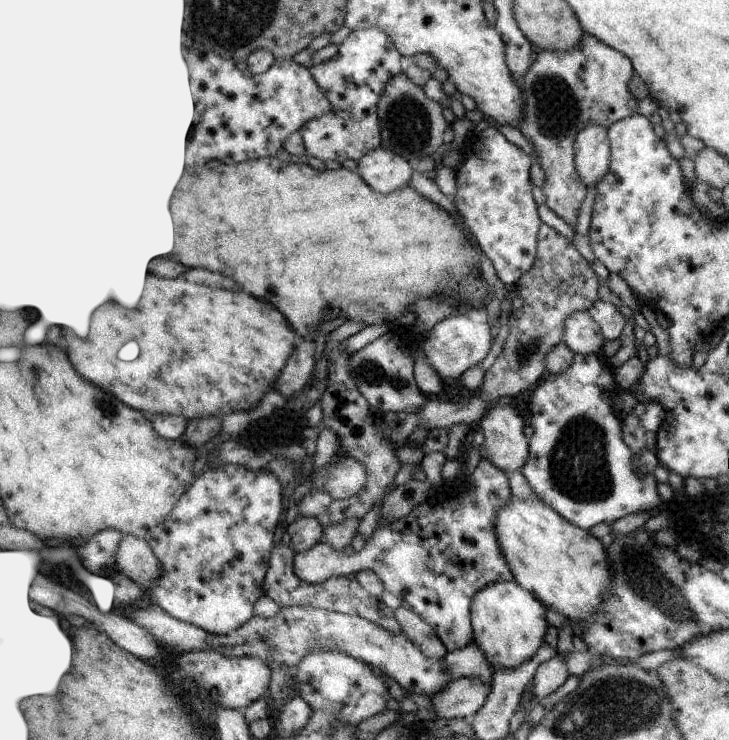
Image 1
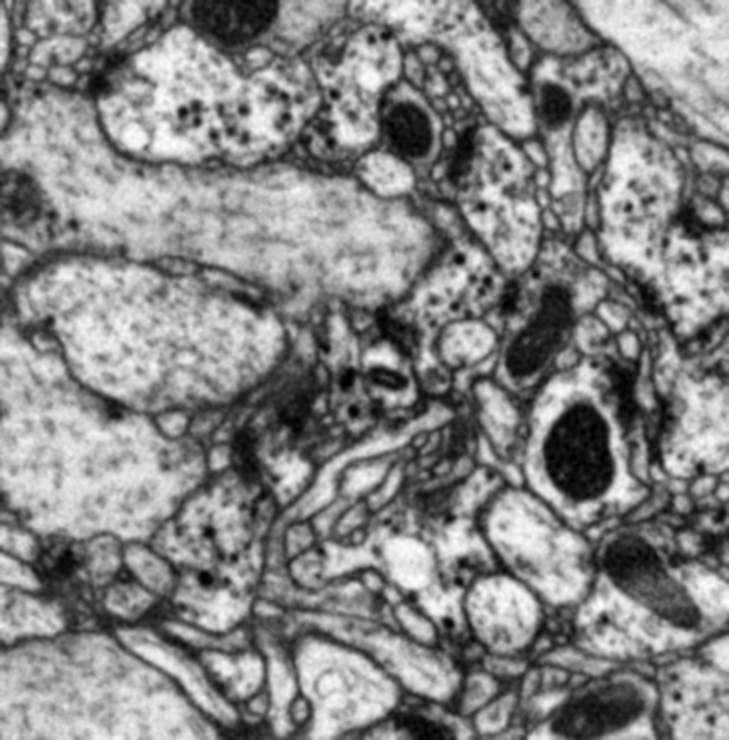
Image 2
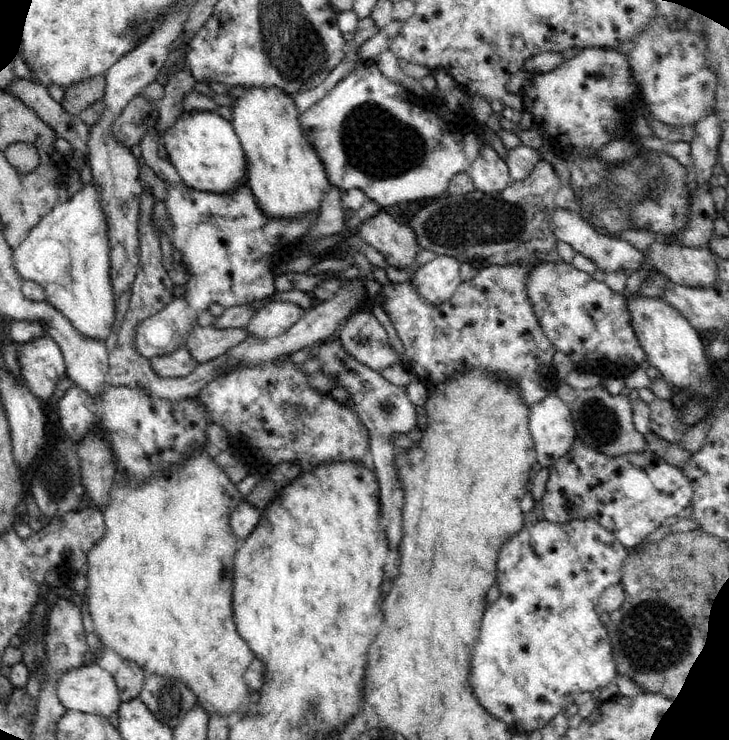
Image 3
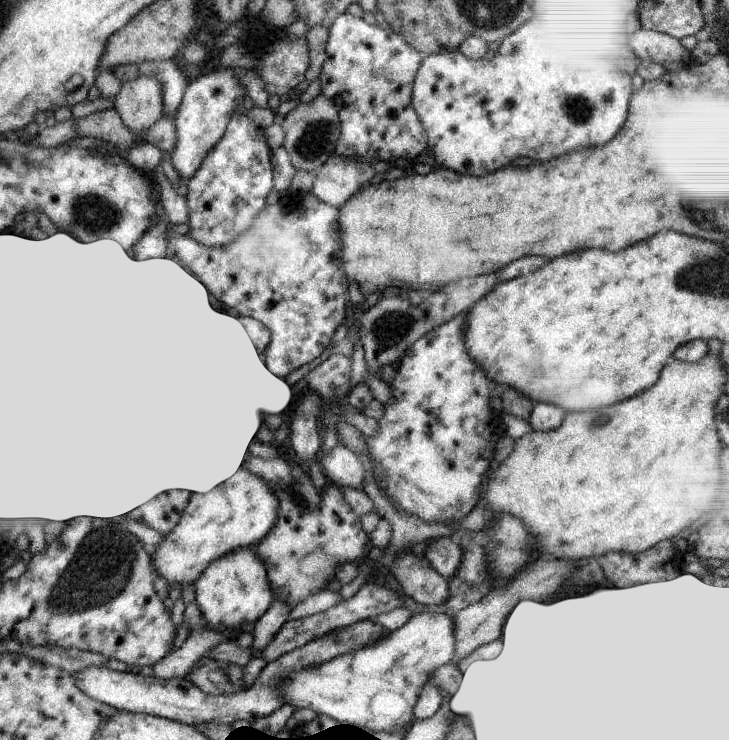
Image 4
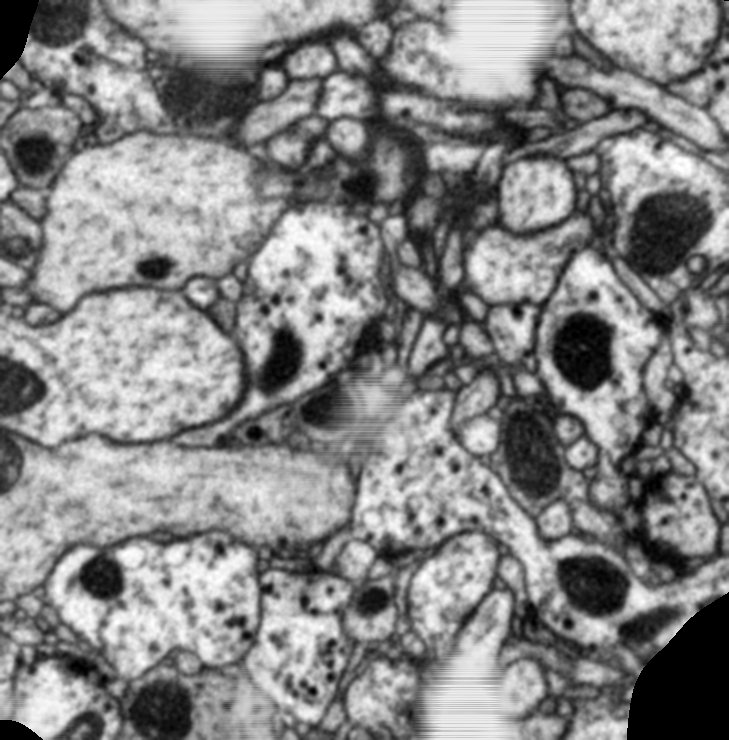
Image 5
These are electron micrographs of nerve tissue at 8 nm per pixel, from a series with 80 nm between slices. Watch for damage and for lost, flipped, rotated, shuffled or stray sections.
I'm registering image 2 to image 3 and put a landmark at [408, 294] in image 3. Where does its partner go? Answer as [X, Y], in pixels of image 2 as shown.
[451, 361]

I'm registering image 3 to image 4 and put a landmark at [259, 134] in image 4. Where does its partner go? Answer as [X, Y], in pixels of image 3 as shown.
[623, 369]

